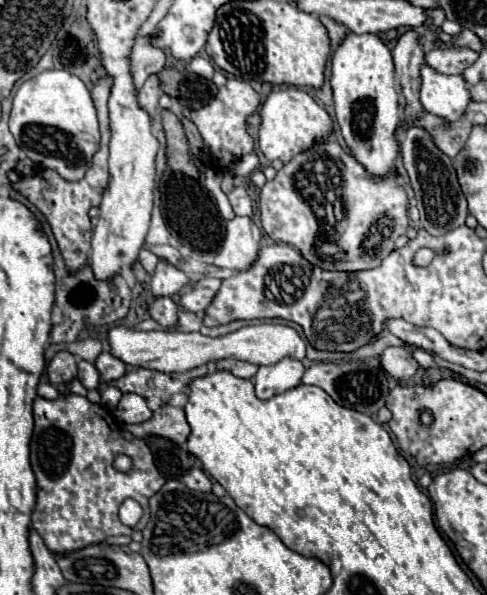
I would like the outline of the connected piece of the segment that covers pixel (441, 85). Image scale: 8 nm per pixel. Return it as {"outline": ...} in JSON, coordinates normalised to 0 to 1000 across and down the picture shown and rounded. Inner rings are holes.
{"outline":[[[867,114],[862,171],[875,188],[903,195],[912,205],[936,205],[965,175],[965,151],[949,128],[899,124],[887,114]]]}

